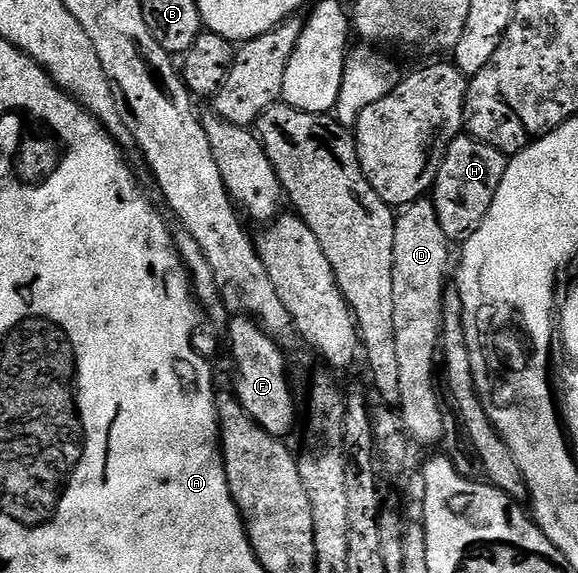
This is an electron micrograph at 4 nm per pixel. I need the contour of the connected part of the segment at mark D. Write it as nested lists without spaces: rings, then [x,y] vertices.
[[[430,198],[414,200],[411,204],[405,205],[397,213],[396,216],[396,250],[394,251],[395,270],[392,272],[393,283],[393,325],[396,330],[396,349],[397,357],[400,358],[400,390],[402,391],[402,403],[400,405],[400,417],[405,431],[408,433],[411,441],[419,440],[422,444],[438,444],[441,445],[446,439],[444,434],[444,409],[440,406],[440,398],[438,397],[439,389],[434,388],[434,359],[437,361],[440,356],[440,341],[442,339],[442,299],[448,287],[446,281],[446,267],[450,264],[450,251],[452,245],[447,240],[444,230],[440,227],[440,218],[436,216],[434,209],[434,201]]]

